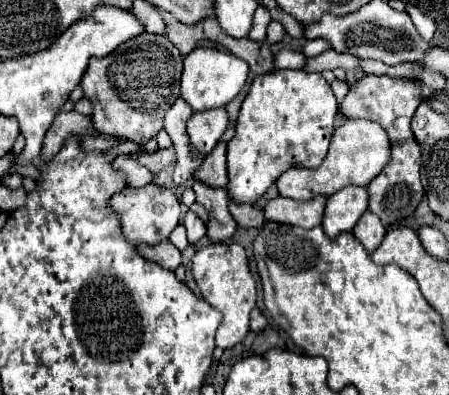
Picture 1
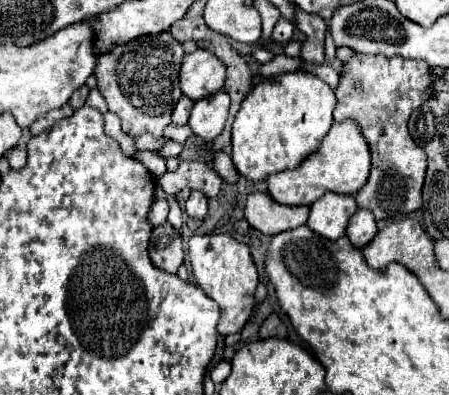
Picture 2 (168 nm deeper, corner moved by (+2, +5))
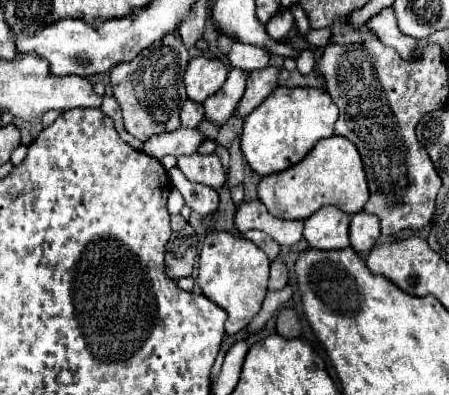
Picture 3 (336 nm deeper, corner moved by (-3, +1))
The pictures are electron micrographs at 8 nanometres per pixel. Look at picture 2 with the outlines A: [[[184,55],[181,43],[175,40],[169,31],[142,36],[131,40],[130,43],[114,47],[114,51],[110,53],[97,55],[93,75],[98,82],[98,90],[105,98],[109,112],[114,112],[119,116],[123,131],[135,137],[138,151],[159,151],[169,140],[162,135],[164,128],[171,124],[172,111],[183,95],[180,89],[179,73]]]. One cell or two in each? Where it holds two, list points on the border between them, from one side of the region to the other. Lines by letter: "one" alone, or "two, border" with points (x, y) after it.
A: two, border (161, 136), (155, 136), (147, 132), (135, 137)

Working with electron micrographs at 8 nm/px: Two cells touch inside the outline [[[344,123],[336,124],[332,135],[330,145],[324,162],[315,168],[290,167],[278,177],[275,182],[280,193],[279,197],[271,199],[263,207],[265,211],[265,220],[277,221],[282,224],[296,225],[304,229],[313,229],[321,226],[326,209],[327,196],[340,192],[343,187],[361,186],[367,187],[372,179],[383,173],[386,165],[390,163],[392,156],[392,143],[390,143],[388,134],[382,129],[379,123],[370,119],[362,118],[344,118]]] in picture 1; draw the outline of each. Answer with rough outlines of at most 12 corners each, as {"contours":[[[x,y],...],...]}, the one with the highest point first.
{"contours":[[[344,118],[324,162],[290,167],[281,197],[307,200],[367,187],[392,143],[379,123]],[[327,195],[276,197],[265,220],[304,229],[321,226]]]}

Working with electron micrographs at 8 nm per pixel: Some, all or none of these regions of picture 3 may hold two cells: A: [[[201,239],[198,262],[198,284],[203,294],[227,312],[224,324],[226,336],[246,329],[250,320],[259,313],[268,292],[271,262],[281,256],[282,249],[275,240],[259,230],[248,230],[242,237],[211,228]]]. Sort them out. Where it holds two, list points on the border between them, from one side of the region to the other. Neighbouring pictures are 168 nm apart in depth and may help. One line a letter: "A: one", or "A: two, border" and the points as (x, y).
A: two, border (242, 237), (252, 241), (271, 261)

